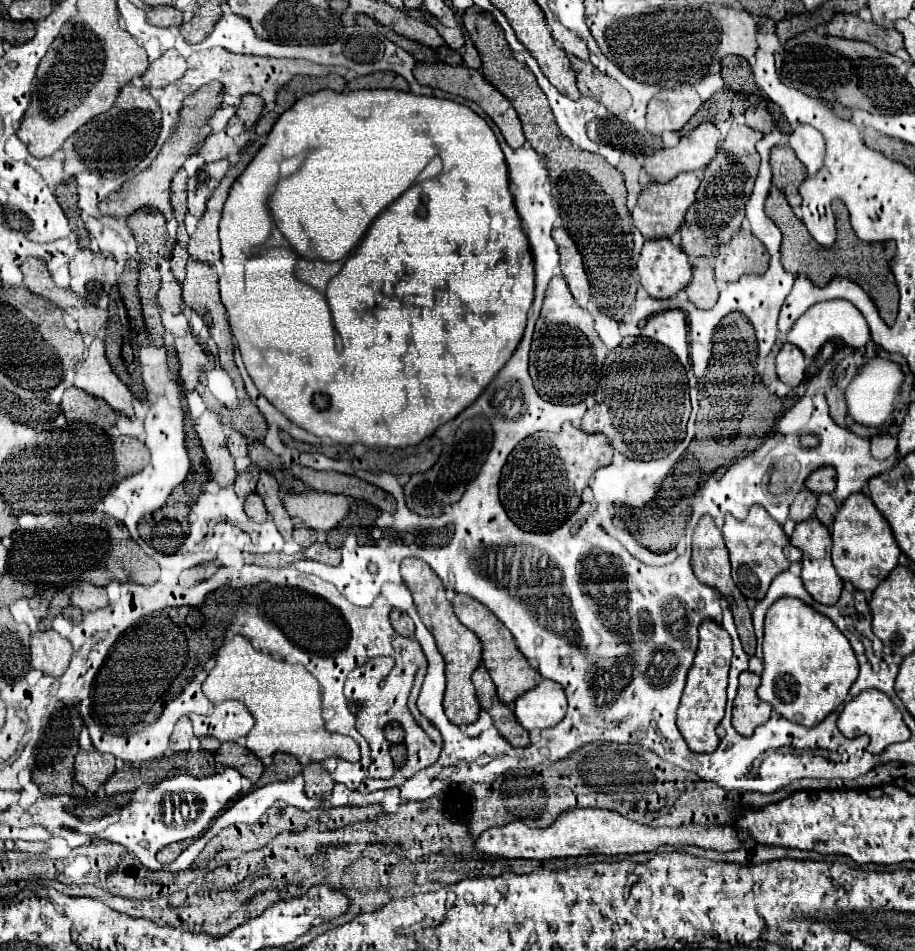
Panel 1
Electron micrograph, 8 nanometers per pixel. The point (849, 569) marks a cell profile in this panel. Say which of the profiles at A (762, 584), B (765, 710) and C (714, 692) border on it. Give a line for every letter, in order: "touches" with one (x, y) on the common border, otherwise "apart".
A: apart
B: apart
C: apart

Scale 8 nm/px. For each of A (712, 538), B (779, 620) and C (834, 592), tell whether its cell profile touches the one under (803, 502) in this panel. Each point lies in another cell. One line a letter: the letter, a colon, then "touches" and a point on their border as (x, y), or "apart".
A: apart
B: apart
C: touches (806, 520)

